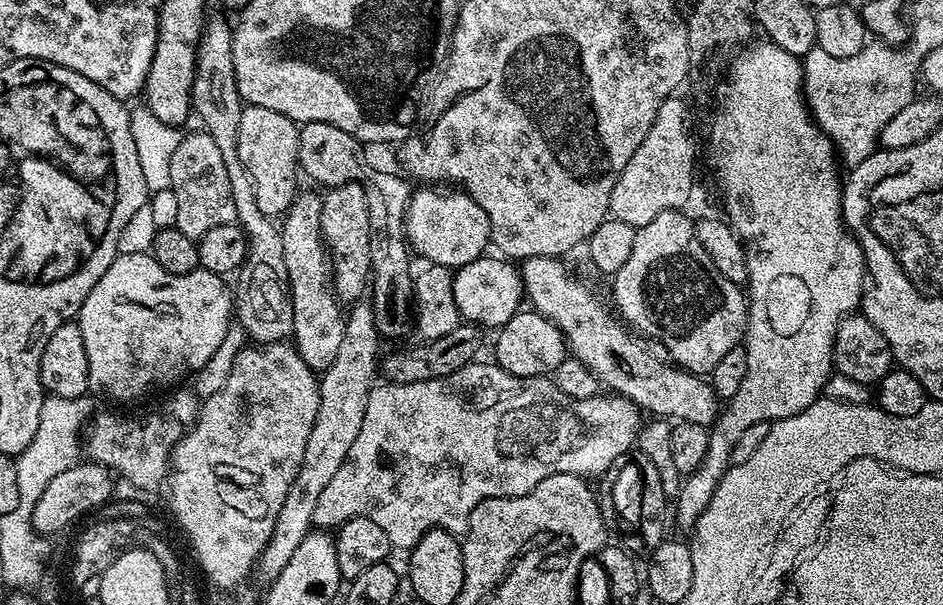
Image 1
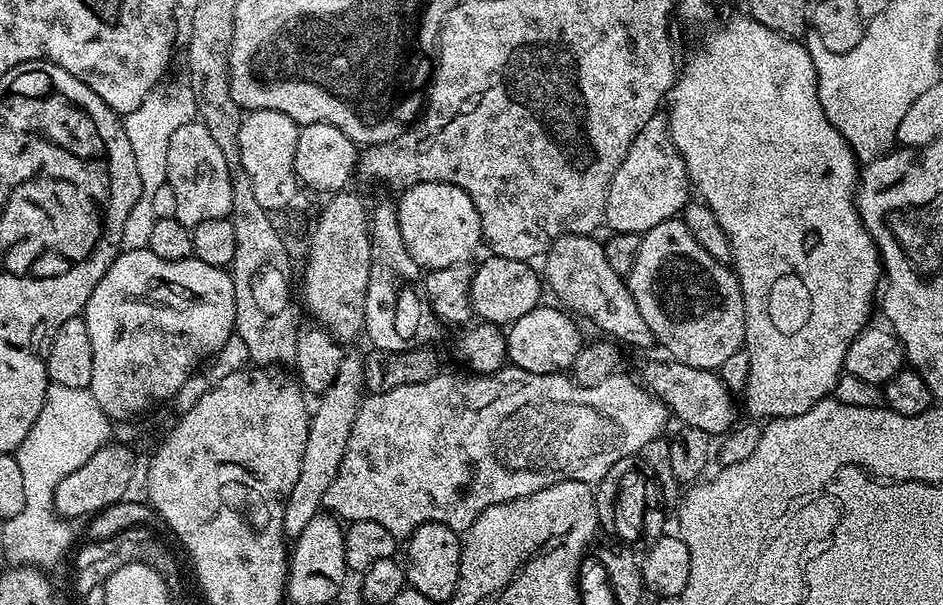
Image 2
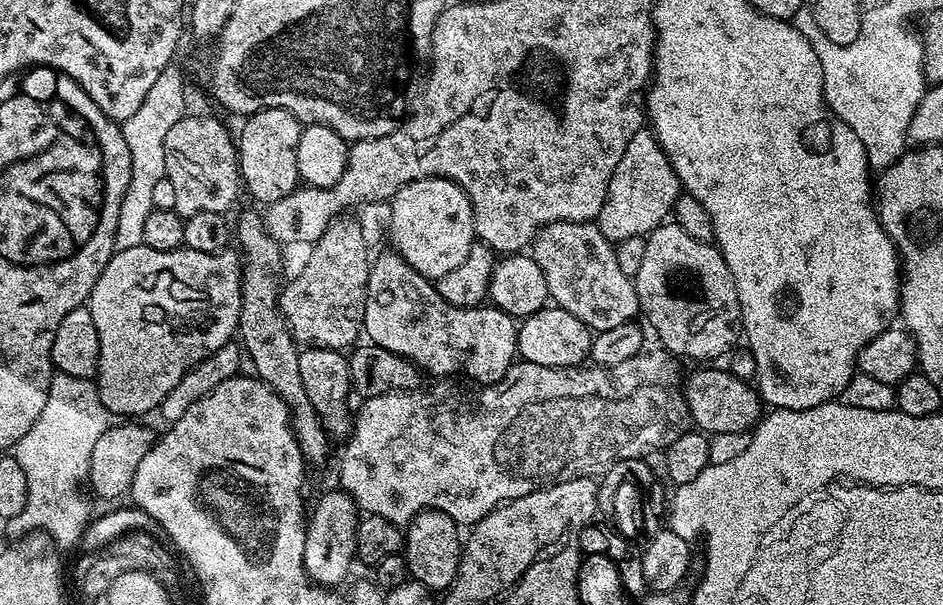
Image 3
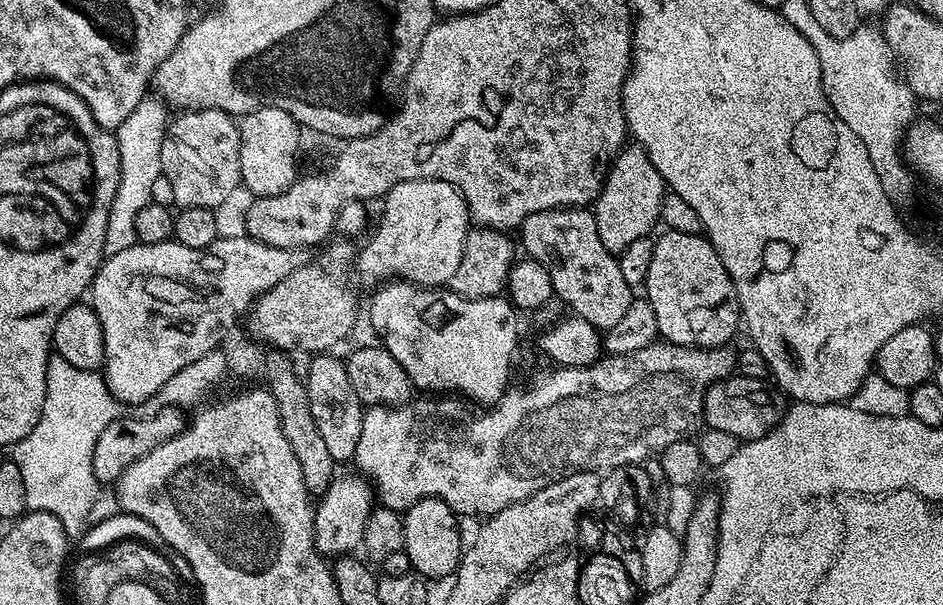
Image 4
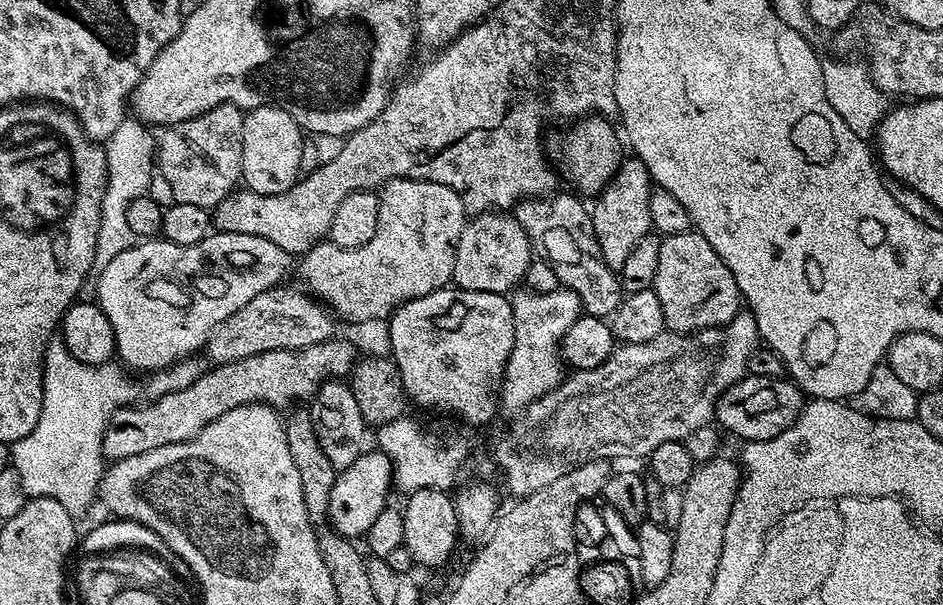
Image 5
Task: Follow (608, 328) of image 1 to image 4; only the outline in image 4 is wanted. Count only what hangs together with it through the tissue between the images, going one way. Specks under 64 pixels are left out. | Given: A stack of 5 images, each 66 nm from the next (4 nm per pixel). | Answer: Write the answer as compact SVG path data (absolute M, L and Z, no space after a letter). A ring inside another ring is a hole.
M731 374L725 380L709 383L704 395L704 424L714 430L734 434L741 442L762 438L780 423L786 411L786 400L783 395L772 397L773 389L767 388L764 380L746 378Z

